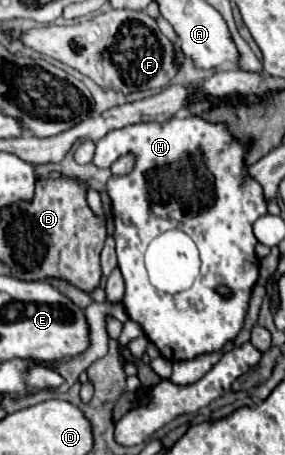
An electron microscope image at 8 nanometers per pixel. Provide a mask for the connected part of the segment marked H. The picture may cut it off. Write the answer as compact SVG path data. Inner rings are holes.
M185 115L185 117L171 117L165 123L139 123L139 125L127 125L123 129L115 129L107 133L103 139L99 139L95 145L95 157L93 163L99 167L109 167L119 157L131 153L135 157L137 167L137 181L145 181L145 187L137 189L137 193L109 193L111 199L111 211L115 221L115 247L117 247L117 261L119 269L125 279L125 297L123 305L135 323L141 325L143 333L155 347L159 349L161 357L167 361L187 361L203 353L223 351L227 343L231 343L243 323L249 309L251 291L259 277L259 259L255 255L257 239L253 235L253 223L267 215L267 201L263 195L261 185L249 175L245 165L247 147L251 145L235 139L225 123L209 123L197 115ZM171 229L183 229L197 245L201 253L201 273L191 289L181 291L177 295L163 293L155 289L149 279L143 265L143 255L149 243L171 231ZM217 287L227 287L231 291L231 297L219 295Z

